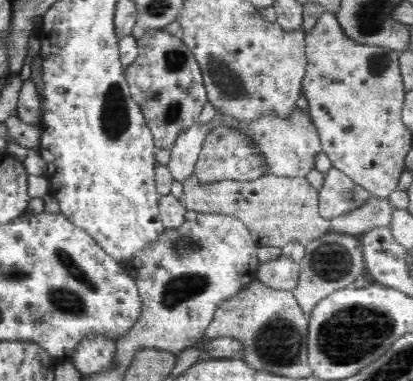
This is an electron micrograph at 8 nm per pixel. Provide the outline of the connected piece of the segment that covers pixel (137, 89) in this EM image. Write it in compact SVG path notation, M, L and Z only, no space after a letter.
M163 29L150 30L138 40L138 56L124 70L131 98L141 105L146 125L154 134L155 146L170 150L181 132L197 122L207 91L191 49L179 37Z

